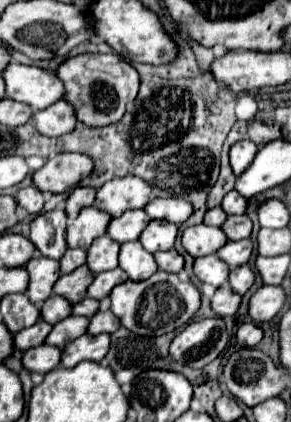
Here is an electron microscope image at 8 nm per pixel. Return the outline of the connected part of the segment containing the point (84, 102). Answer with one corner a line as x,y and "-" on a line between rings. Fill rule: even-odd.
78,54
64,60
58,66
56,76
66,88
64,100
74,104
78,122
90,128
116,124
126,112
126,104
136,98
140,84
138,72
118,54

